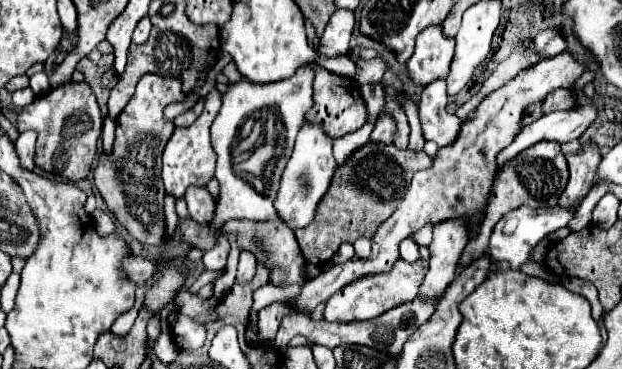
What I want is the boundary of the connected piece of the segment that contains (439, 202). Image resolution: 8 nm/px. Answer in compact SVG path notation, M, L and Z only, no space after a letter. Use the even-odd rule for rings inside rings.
M560 53L552 59L542 59L540 63L520 71L512 81L508 81L504 87L492 91L474 111L474 117L462 123L462 129L458 137L446 145L440 147L438 155L432 159L432 167L422 169L414 173L410 189L402 197L396 211L378 227L376 235L372 237L372 255L368 259L356 259L348 261L344 265L334 265L328 271L320 273L316 279L308 281L308 285L302 285L302 291L298 297L294 297L292 303L272 303L258 311L258 341L264 345L272 345L280 321L294 313L304 311L312 313L320 303L324 303L330 295L334 295L342 285L364 277L366 273L384 273L390 271L394 261L398 259L398 245L402 239L410 237L414 231L418 231L426 223L438 223L444 219L454 217L468 217L472 221L472 235L478 233L478 223L482 221L484 207L486 207L486 195L492 187L494 177L494 157L500 149L512 143L512 139L522 129L522 119L526 113L526 107L542 101L546 93L566 87L572 89L574 81L582 75L582 65L576 63L570 53Z

